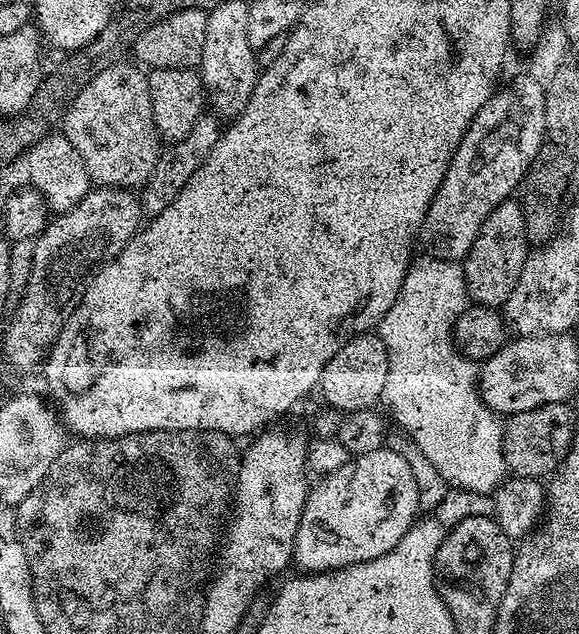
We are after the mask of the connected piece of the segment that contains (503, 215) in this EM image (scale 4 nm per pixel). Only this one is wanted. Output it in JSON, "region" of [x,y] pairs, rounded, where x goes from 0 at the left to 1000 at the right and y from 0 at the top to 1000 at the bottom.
{"region":[[[876,312],[841,338],[812,396],[800,407],[808,470],[832,484],[870,486],[883,468],[883,456],[896,450],[896,437],[903,431],[915,394],[900,322],[891,312]]]}

